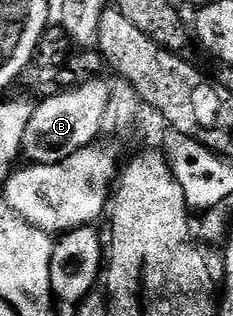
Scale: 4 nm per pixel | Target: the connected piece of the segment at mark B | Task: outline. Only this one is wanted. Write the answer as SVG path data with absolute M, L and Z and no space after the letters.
M98 77L72 89L64 89L34 106L27 131L23 133L23 155L30 164L58 163L79 149L96 144L102 134L103 115L107 111L110 84Z

